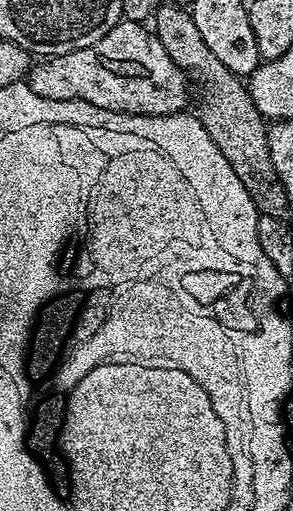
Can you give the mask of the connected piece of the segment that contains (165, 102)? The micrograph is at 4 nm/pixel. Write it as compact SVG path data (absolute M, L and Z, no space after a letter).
M125 18L90 48L72 50L63 56L52 56L35 63L28 73L28 83L33 92L40 94L40 98L82 100L85 104L100 106L108 114L127 112L129 116L171 116L173 112L181 112L187 107L188 77L185 72L168 56L155 33L145 23Z

